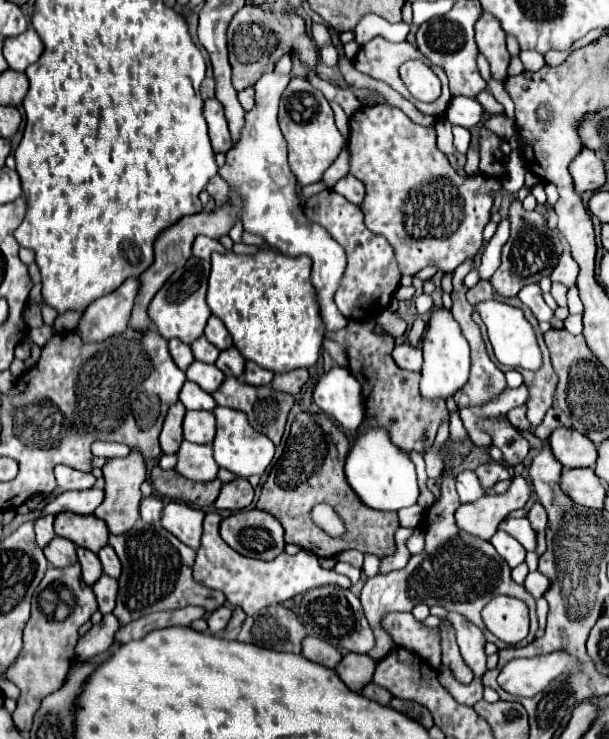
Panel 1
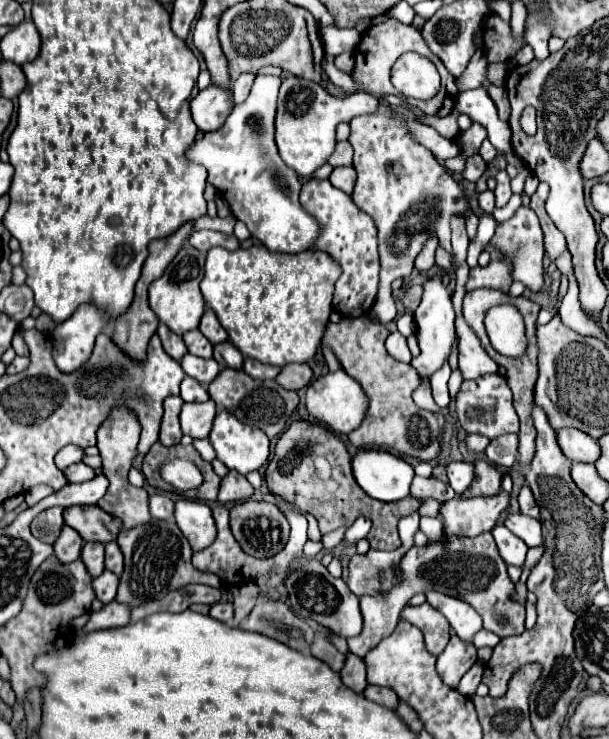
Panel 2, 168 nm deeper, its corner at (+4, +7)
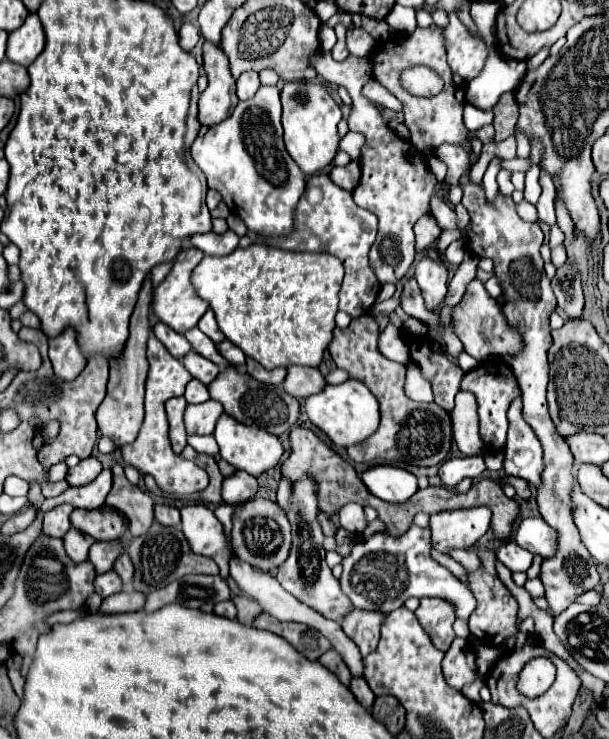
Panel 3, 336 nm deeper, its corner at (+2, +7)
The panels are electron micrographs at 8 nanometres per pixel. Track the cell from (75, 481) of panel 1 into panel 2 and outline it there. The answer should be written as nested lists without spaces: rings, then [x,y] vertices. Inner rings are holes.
[[[74,463],[70,467],[64,469],[64,477],[70,481],[70,483],[84,483],[88,479],[92,479],[96,473],[92,467],[84,465],[84,463]]]

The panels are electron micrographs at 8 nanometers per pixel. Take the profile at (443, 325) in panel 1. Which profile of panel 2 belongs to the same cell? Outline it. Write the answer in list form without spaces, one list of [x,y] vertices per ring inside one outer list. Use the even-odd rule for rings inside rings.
[[[428,279],[424,283],[424,297],[414,313],[414,321],[416,321],[416,339],[420,345],[420,355],[416,359],[412,359],[412,365],[418,369],[420,377],[430,377],[444,363],[448,363],[448,357],[456,343],[454,309],[452,309],[452,301],[450,301],[450,291],[448,291],[448,287],[444,287],[442,279]]]

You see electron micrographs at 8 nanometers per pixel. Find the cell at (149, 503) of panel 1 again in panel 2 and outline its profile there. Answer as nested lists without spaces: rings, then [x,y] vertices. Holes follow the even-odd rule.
[[[152,495],[150,497],[150,515],[154,519],[172,519],[174,513],[174,501],[164,495]]]

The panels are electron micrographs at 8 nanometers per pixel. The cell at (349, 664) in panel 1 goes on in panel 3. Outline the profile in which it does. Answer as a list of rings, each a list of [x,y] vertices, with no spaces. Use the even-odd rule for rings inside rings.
[[[354,677],[354,679],[352,679],[352,683],[350,683],[350,691],[354,693],[354,697],[358,699],[358,703],[360,703],[360,705],[364,705],[366,709],[372,709],[376,695],[372,693],[372,689],[368,687],[368,683],[366,683],[364,679]]]

